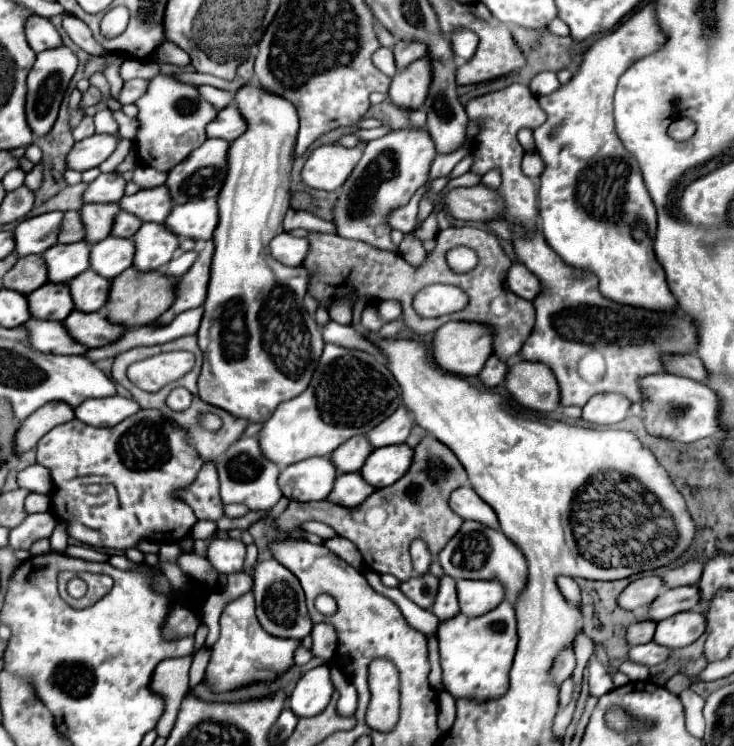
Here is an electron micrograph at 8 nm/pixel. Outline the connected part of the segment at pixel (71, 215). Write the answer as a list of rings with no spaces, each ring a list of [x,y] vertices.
[[[67,211],[59,233],[59,243],[75,243],[83,239],[85,239],[85,231],[83,231],[83,221],[79,211]]]

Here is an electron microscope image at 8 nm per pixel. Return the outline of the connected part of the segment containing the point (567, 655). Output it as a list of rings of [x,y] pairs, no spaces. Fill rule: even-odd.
[[[563,651],[563,653],[559,655],[555,667],[553,667],[553,677],[555,677],[555,681],[561,685],[561,683],[573,673],[573,669],[575,669],[575,655],[573,655],[573,651]]]

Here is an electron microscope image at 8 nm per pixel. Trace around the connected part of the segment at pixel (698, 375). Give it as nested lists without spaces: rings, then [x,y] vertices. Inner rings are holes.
[[[669,355],[665,359],[665,369],[673,375],[681,375],[681,377],[689,377],[693,381],[705,383],[709,373],[703,367],[703,361],[695,355]]]

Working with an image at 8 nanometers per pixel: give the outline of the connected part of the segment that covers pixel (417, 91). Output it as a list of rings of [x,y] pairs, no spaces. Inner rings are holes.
[[[423,57],[411,63],[407,69],[397,71],[387,91],[389,101],[405,111],[419,109],[427,97],[431,83],[431,59]]]

